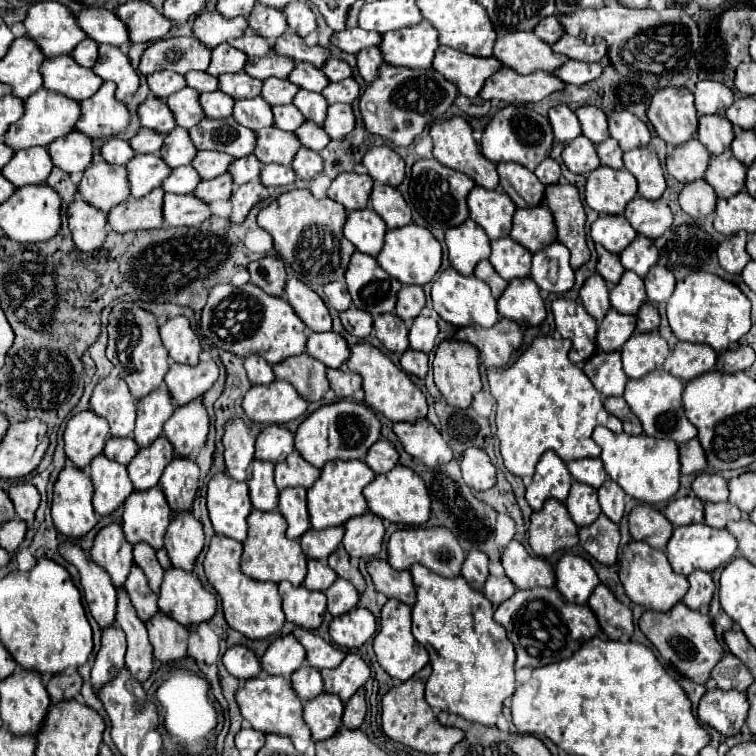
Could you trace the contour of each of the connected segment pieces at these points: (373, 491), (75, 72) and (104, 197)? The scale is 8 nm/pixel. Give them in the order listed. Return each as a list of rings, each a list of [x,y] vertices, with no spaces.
[[[396,465],[388,473],[376,475],[376,479],[364,487],[364,497],[368,501],[368,509],[376,513],[382,519],[388,519],[392,523],[404,523],[404,525],[424,525],[428,521],[428,507],[430,497],[426,491],[426,485],[418,473],[404,465]]]
[[[70,55],[46,59],[42,63],[44,87],[76,101],[92,97],[104,83],[92,69],[78,65]]]
[[[106,161],[92,163],[84,171],[78,191],[90,205],[108,213],[114,205],[130,197],[128,169],[126,165],[112,165]]]

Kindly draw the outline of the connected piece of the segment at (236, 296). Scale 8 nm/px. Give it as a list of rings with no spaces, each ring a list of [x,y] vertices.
[[[230,283],[216,285],[202,309],[200,327],[214,347],[236,353],[238,357],[260,355],[270,365],[306,351],[306,325],[302,319],[284,299],[272,297],[252,283],[242,287],[234,287]]]

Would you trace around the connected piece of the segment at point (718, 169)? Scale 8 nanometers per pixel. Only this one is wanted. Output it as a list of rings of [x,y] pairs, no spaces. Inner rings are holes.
[[[732,151],[720,153],[720,157],[710,157],[710,167],[706,173],[706,181],[714,187],[718,197],[732,197],[744,189],[746,165],[740,163]]]

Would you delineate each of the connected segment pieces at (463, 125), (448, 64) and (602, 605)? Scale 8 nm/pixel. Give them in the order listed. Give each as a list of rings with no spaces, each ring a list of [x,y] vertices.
[[[453,116],[449,119],[435,121],[430,126],[429,135],[433,140],[433,156],[436,157],[436,161],[440,161],[442,165],[454,171],[466,173],[468,177],[474,179],[478,186],[494,190],[499,185],[496,165],[492,165],[482,155],[480,146],[473,137],[473,129],[465,118]]]
[[[440,45],[432,67],[436,67],[436,71],[448,77],[448,81],[456,83],[462,95],[476,97],[484,87],[486,79],[492,77],[502,65],[494,55],[476,57],[476,55],[468,55],[464,51]]]
[[[598,585],[596,591],[592,593],[588,605],[596,613],[602,631],[610,639],[616,639],[616,641],[632,639],[632,633],[634,633],[632,611],[626,605],[622,605],[608,587]]]

